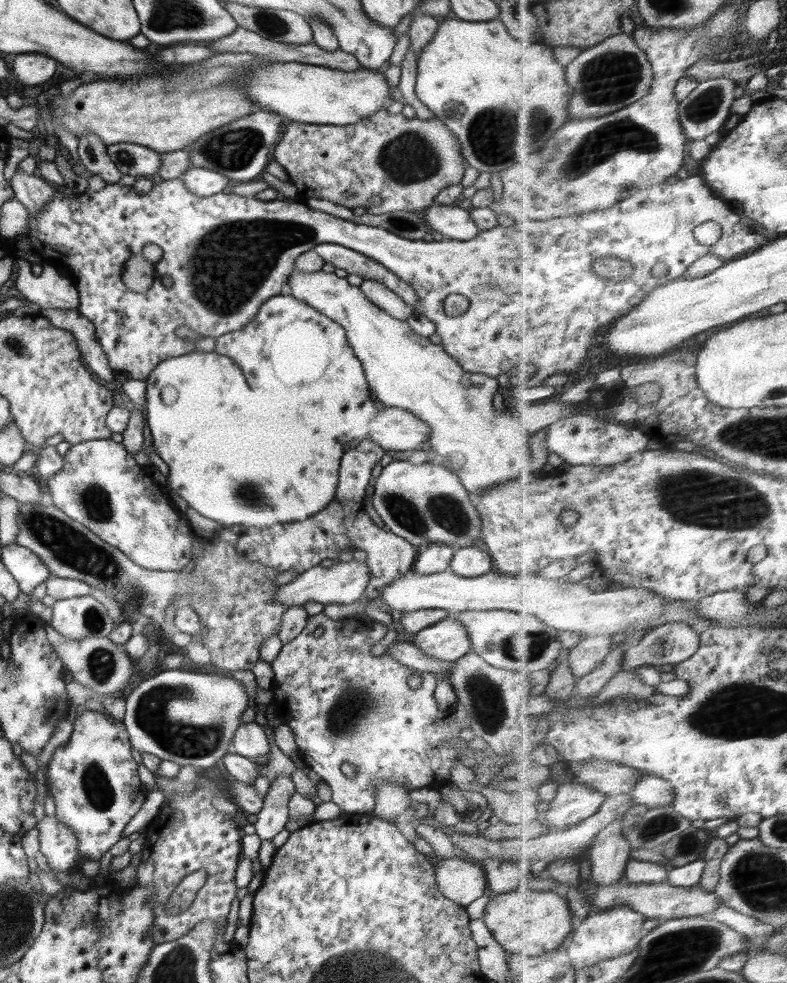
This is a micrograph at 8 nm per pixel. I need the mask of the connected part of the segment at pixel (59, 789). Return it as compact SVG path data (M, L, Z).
M87 710L76 717L70 740L56 748L49 761L45 778L48 791L54 796L55 817L74 832L78 854L84 860L100 861L116 841L123 838L124 827L140 810L147 796L148 790L138 777L139 765L132 758L130 750L132 746L123 722L100 711Z

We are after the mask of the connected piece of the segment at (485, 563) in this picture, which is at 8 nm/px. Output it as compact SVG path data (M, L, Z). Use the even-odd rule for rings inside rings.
M470 545L453 552L449 567L460 576L476 577L492 571L494 564L487 552Z

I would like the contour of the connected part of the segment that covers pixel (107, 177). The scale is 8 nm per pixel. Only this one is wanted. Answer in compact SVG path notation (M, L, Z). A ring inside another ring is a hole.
M93 132L84 133L78 141L78 156L79 160L86 167L86 170L90 170L92 174L98 174L100 178L108 183L118 183L123 174L119 171L119 168L110 161L108 154L106 154L107 146L94 134Z

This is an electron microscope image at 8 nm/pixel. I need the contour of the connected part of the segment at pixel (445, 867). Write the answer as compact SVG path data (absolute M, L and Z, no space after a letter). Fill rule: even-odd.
M457 857L440 859L435 868L435 880L446 898L464 908L480 898L487 888L484 870Z

